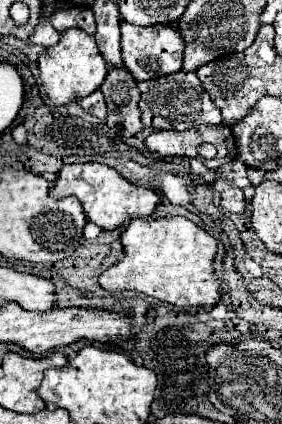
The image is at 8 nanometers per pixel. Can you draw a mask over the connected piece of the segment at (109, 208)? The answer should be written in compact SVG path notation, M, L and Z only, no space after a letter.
M96 162L64 166L58 174L58 180L54 182L54 188L50 190L50 196L54 200L66 198L66 196L76 196L82 202L88 220L98 224L102 230L116 230L126 222L126 218L134 218L134 216L146 218L156 210L156 206L160 202L160 196L156 190L134 184L134 182L126 180L124 176L120 176L114 168L96 164Z

